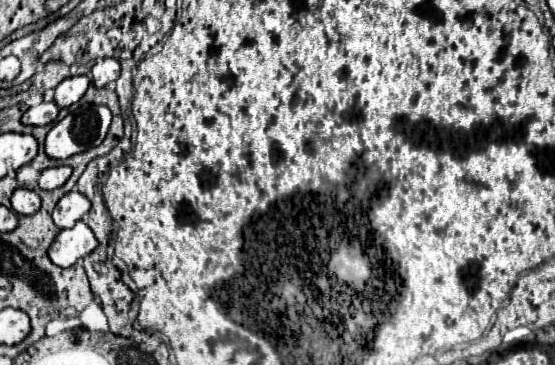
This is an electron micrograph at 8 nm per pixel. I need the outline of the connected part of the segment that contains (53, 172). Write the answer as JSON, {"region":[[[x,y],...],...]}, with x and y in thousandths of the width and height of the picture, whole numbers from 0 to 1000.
{"region":[[[99,455],[99,460],[85,460],[74,471],[70,482],[70,510],[77,521],[95,521],[106,515],[121,499],[121,488],[128,482],[128,455]]]}

